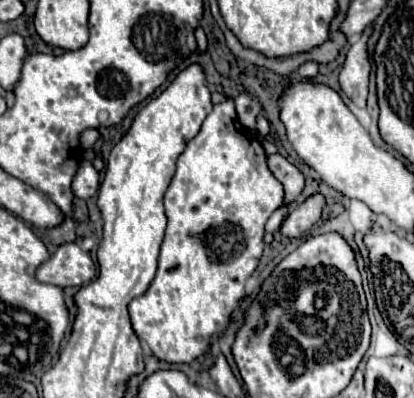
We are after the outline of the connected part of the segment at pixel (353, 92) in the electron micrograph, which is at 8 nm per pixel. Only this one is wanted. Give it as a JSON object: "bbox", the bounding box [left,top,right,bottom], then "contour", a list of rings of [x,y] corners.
{"bbox":[339,28,373,108],"contour":[[[367,28],[361,34],[361,38],[355,44],[351,44],[351,48],[347,52],[347,60],[339,74],[341,90],[353,100],[353,104],[357,108],[365,108],[365,100],[367,100],[367,86],[369,86],[369,74],[371,74],[367,42],[369,42],[371,34],[373,34],[373,30]]]}

